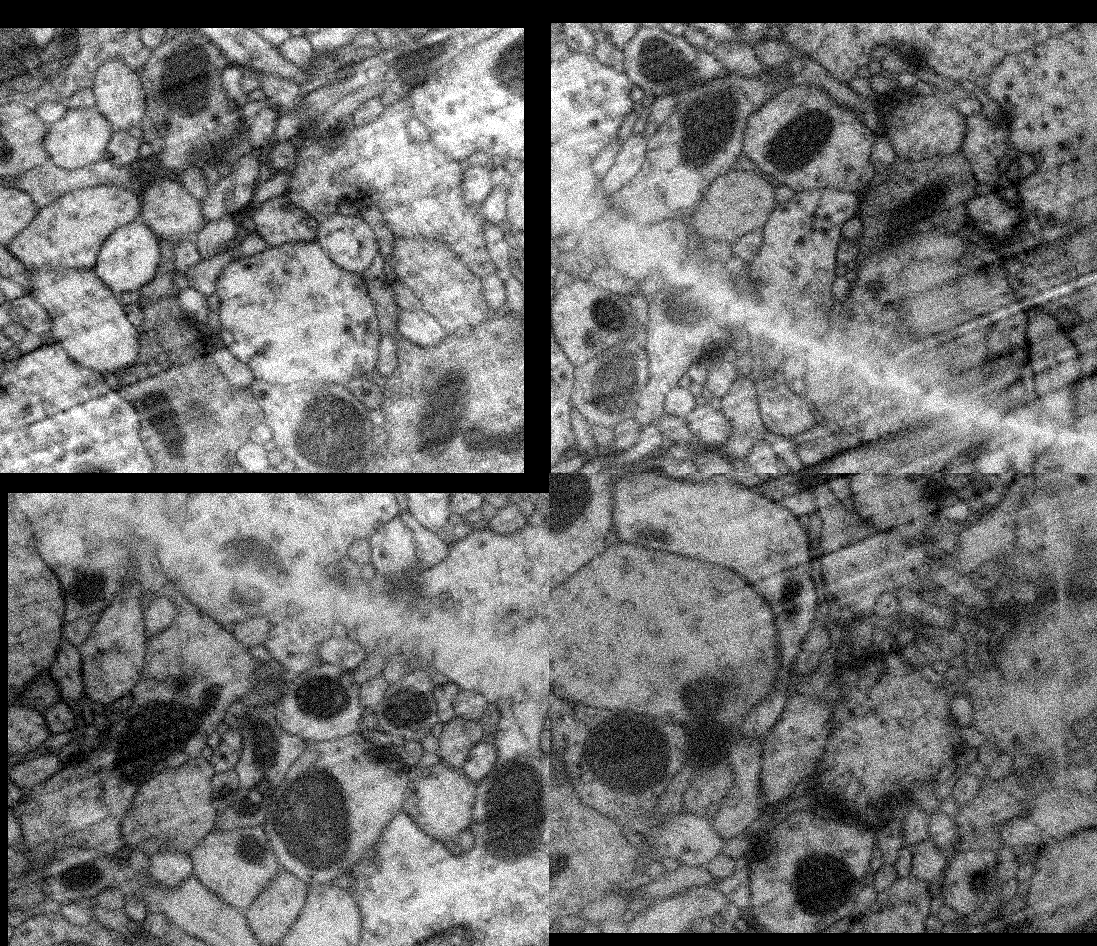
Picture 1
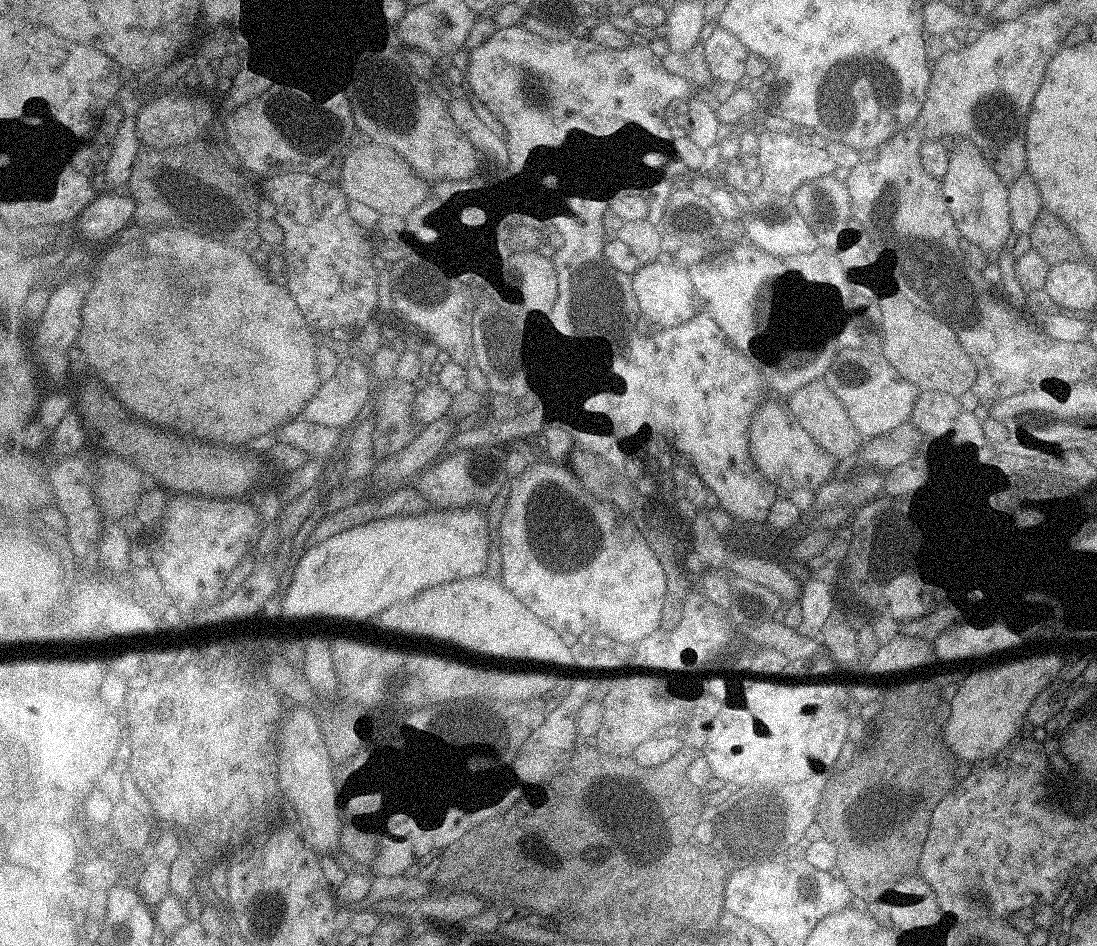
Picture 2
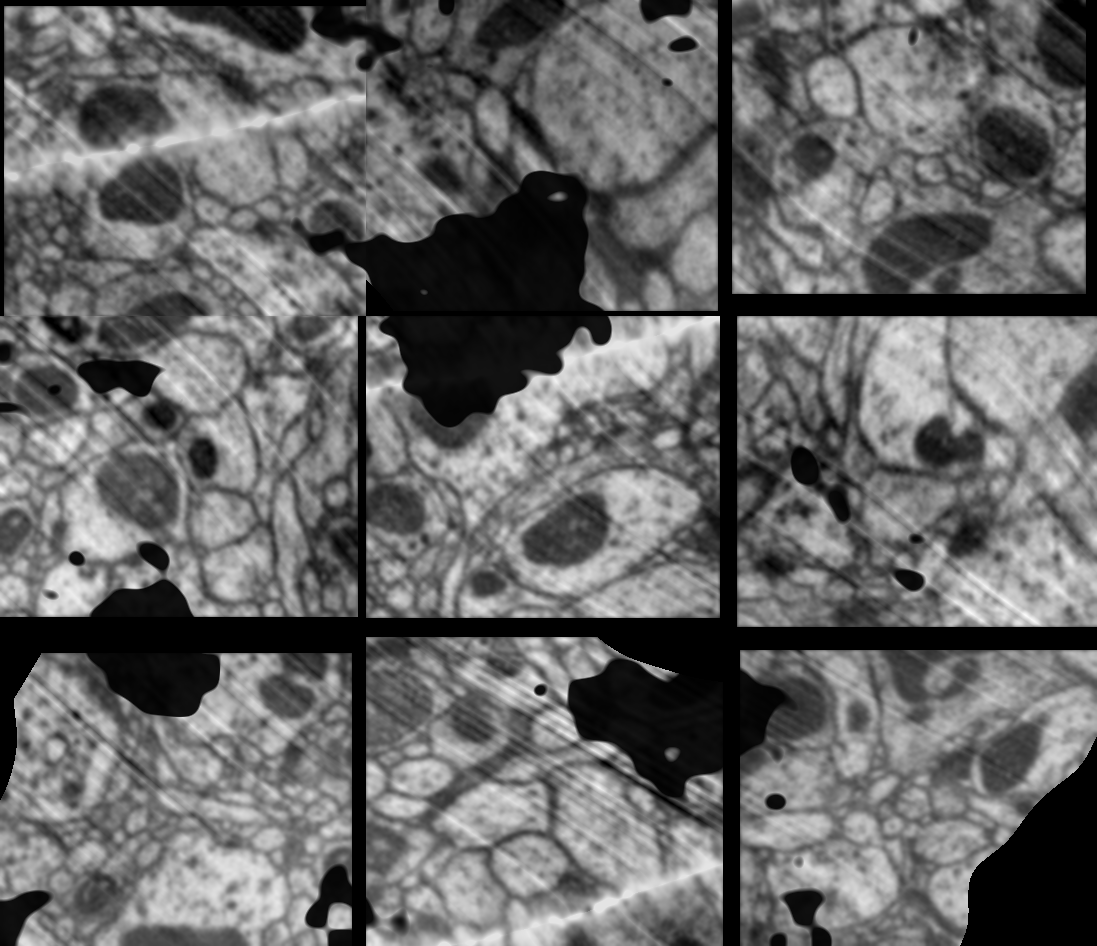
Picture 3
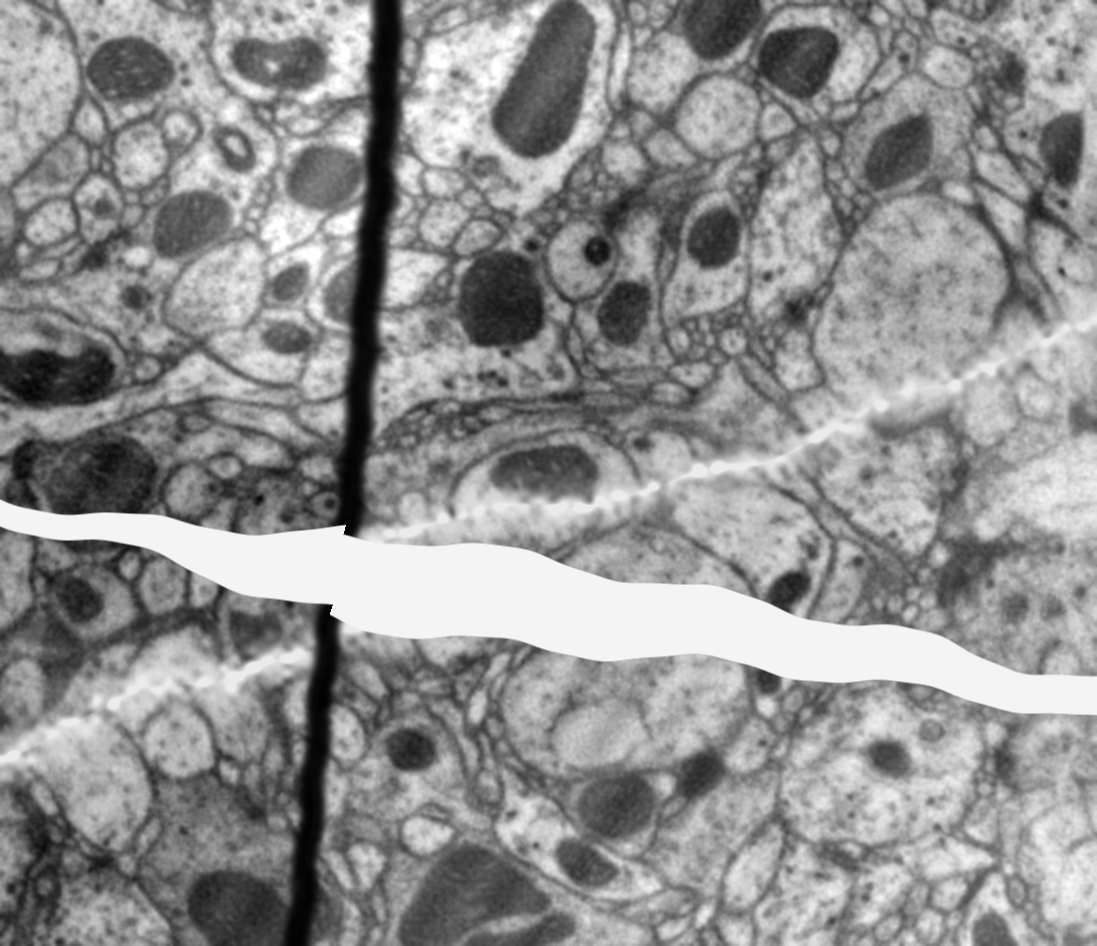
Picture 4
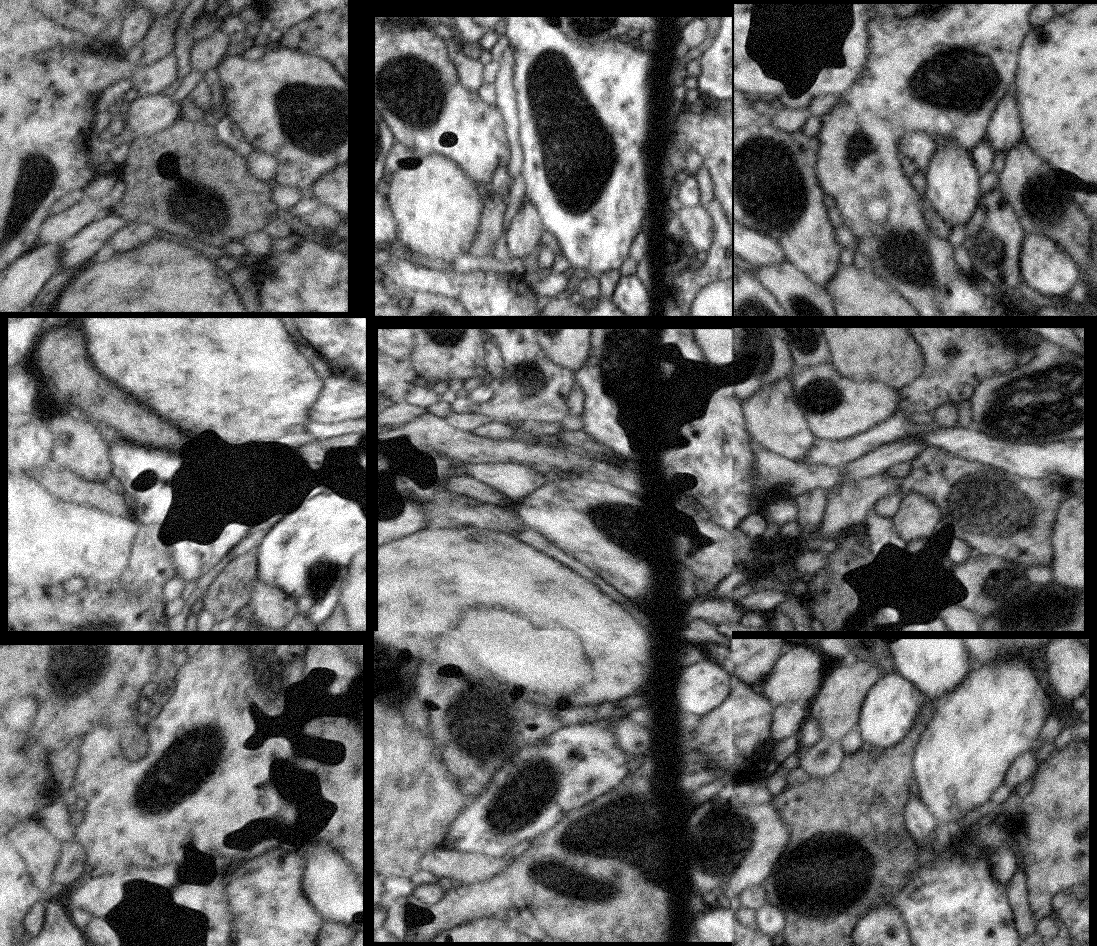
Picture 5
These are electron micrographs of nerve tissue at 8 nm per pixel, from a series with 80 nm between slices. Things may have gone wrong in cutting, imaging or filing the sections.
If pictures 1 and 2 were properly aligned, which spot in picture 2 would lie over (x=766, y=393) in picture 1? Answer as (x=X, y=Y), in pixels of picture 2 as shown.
(x=359, y=381)

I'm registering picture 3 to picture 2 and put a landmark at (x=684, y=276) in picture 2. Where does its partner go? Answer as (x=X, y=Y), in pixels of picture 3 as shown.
(x=64, y=571)

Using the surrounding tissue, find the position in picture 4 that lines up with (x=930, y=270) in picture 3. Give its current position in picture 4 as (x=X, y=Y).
(x=472, y=922)

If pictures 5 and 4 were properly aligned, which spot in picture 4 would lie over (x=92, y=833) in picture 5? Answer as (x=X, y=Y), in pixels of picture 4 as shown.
(x=965, y=801)

